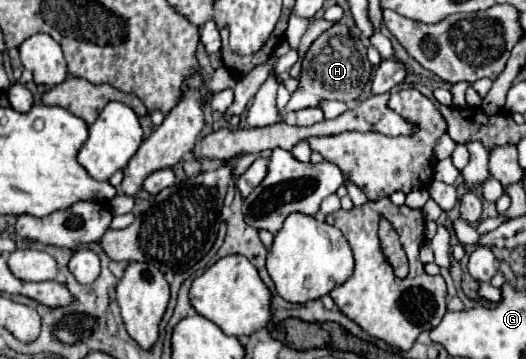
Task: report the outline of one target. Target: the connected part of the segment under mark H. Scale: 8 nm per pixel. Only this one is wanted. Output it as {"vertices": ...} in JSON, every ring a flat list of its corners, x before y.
{"vertices":[[336,22,332,28,322,32,308,52,302,58,302,72,298,78,296,92,290,94,290,100,284,112,302,110,302,108,316,108,324,100,340,100,344,104,352,104,362,94,364,86,372,78,372,64,366,58,364,42,348,30,342,22]]}

